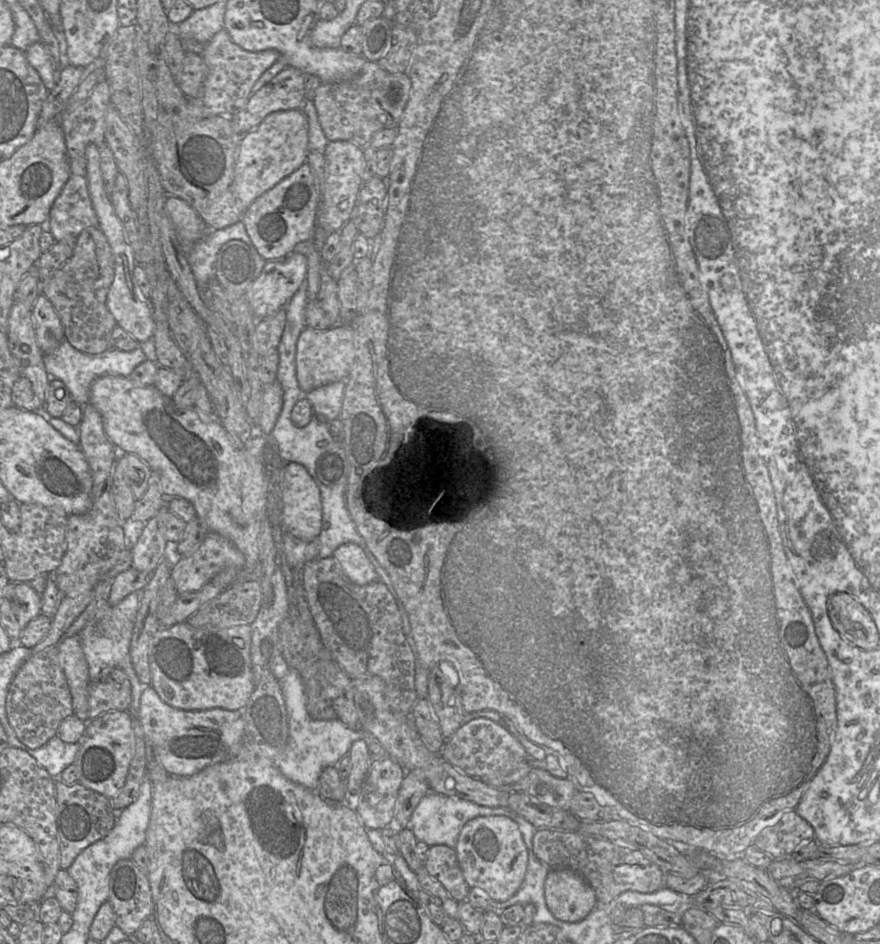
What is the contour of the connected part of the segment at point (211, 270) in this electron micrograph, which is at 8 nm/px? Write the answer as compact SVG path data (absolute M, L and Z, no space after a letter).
M241 221L223 229L211 230L189 249L187 260L198 285L205 285L215 279L217 254L220 248L231 240L242 241L257 251Z

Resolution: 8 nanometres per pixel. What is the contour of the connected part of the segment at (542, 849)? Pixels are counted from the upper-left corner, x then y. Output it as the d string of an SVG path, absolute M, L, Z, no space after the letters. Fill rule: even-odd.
M537 829L533 837L533 853L550 870L568 869L584 878L595 891L596 906L613 903L626 891L653 893L666 888L666 872L640 851L580 832Z

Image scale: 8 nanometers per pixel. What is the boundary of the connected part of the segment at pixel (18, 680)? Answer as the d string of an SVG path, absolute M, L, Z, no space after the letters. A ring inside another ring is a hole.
M56 646L49 647L42 652L31 655L21 666L8 688L6 714L9 724L13 728L19 741L30 749L38 749L44 746L56 735L60 723L73 715L72 697L66 676L59 661Z

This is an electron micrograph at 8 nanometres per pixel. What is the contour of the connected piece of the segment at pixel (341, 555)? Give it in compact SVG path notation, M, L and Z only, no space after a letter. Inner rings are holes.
M354 543L340 545L333 553L345 575L354 584L364 586L378 580L373 565L361 547Z

